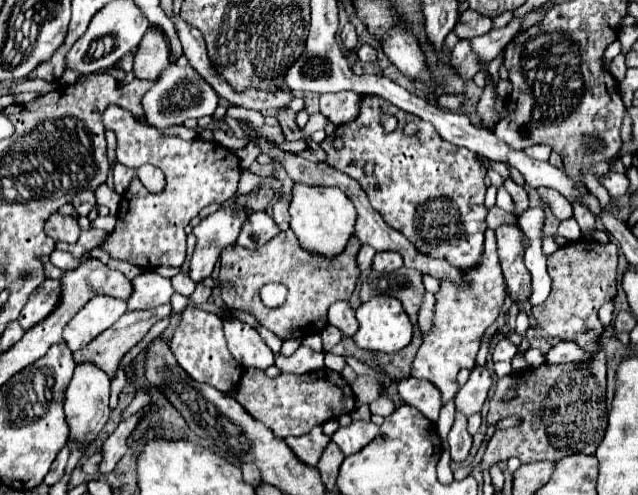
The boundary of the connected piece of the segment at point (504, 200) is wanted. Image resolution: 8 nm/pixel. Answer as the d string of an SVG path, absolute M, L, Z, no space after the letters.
M503 186L499 188L499 192L497 192L497 206L501 208L501 210L505 210L505 212L515 212L515 202L513 202L513 198L509 196L509 192L505 190Z

